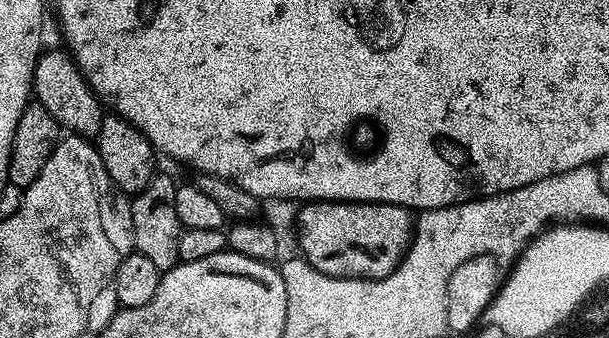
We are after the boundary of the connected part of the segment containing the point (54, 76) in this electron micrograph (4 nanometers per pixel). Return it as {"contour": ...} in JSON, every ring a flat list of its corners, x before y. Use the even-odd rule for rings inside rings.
{"contour":[[54,49,51,53,43,52,39,56,34,68,33,96,37,104,43,105,48,115,52,115,52,119,56,119,58,126,67,134,87,139,97,138,104,116,104,106,90,90,90,85,74,64,69,52,59,49]]}

